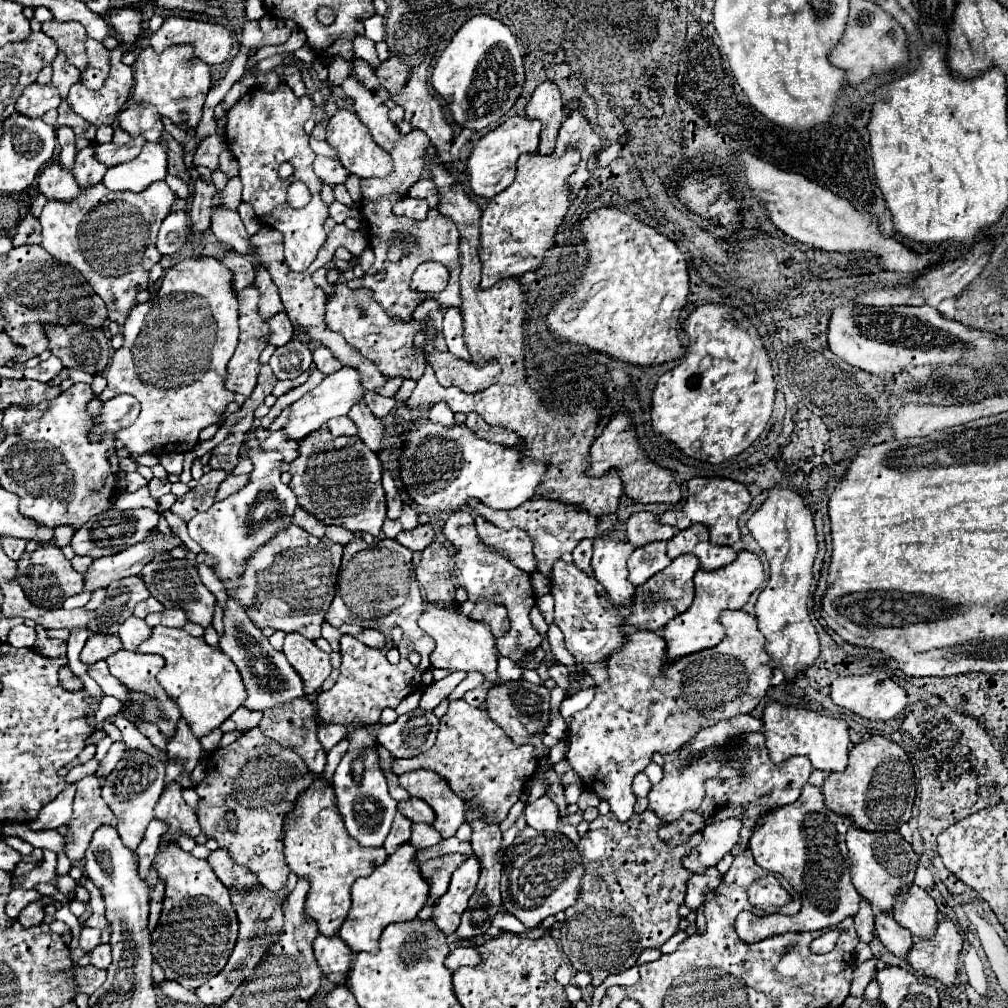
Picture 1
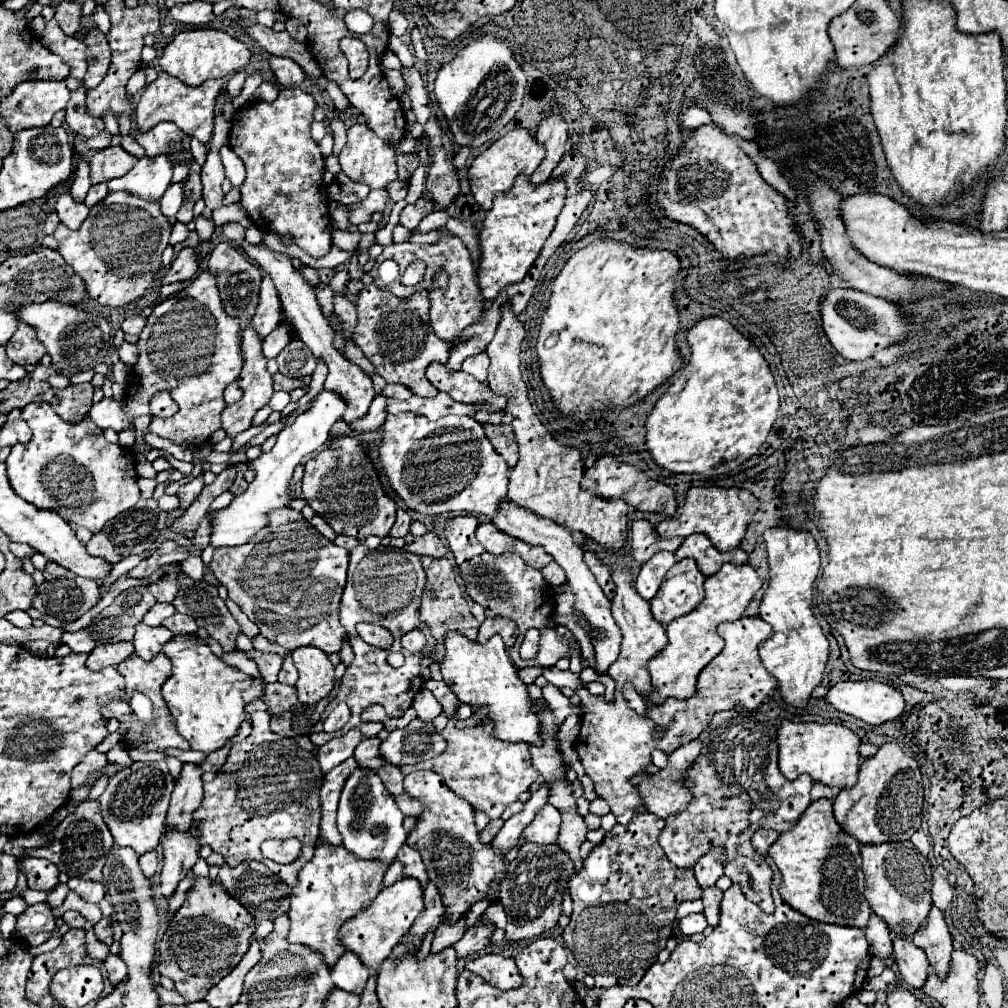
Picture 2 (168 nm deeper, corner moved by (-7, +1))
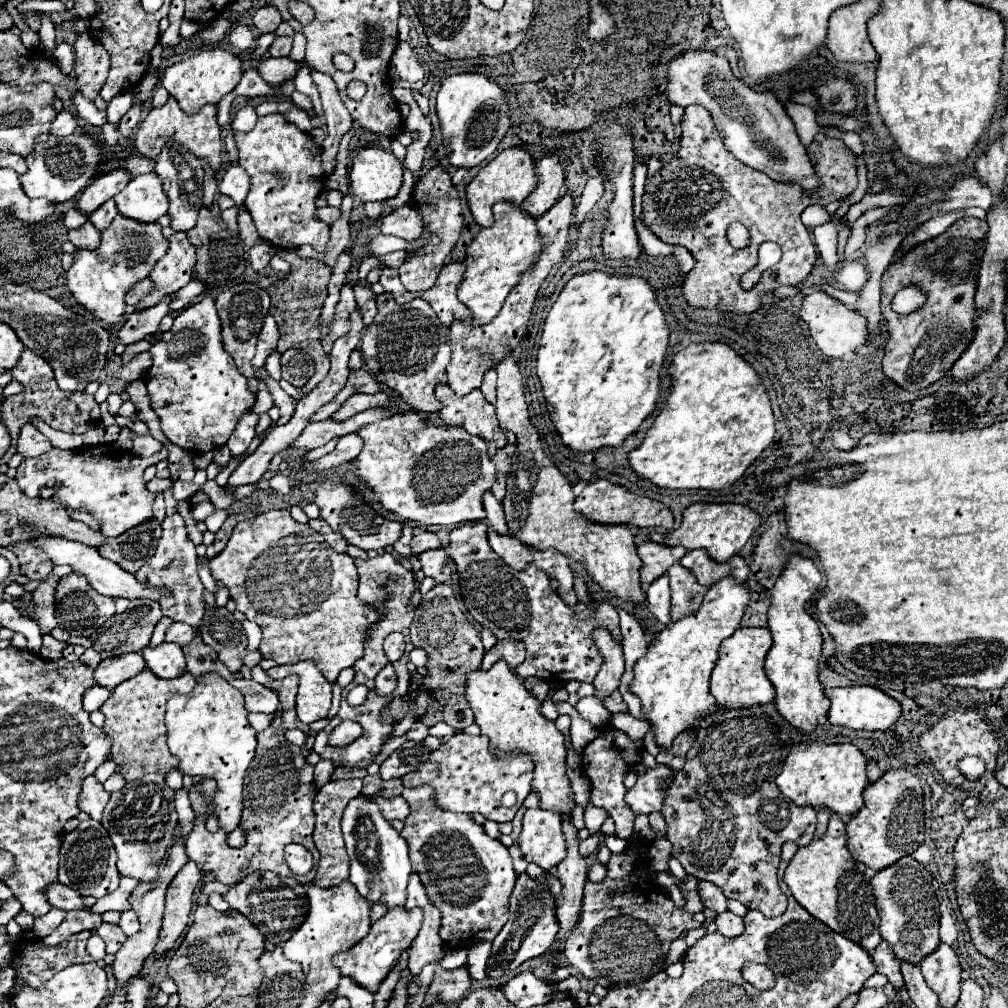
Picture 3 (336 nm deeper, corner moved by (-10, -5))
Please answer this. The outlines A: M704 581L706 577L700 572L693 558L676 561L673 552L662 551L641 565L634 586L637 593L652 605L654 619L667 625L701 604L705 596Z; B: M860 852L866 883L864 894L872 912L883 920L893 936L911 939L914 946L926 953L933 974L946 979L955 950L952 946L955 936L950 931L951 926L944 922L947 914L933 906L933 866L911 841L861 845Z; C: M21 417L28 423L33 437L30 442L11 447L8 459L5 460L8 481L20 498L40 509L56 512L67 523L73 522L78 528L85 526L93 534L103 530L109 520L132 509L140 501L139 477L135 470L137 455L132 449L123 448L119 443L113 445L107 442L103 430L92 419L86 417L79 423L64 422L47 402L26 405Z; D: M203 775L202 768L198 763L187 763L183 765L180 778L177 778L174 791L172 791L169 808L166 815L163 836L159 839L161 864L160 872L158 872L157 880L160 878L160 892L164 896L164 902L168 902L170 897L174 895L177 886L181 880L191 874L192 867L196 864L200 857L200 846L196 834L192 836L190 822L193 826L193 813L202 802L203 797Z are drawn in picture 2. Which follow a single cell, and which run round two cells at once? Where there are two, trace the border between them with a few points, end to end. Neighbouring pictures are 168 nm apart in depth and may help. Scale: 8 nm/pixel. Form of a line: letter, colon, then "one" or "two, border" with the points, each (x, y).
A: two, border (677, 561), (664, 575), (657, 592), (649, 601)
B: two, border (932, 905), (925, 920), (911, 938)
C: one
D: two, border (189, 829), (178, 830), (175, 827), (167, 827), (164, 830)

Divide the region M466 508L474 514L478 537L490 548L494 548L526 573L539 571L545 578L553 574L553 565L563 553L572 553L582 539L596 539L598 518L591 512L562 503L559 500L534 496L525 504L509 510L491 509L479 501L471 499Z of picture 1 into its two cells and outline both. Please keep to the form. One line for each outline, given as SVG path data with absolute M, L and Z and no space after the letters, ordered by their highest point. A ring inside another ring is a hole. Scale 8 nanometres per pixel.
M534 496L525 504L509 510L491 509L485 503L480 502L479 499L471 499L466 508L474 516L483 517L496 527L507 530L512 527L520 527L520 530L527 531L528 538L532 539L534 545L533 553L536 557L536 571L539 571L545 578L551 577L553 565L561 559L563 553L572 553L582 539L593 540L597 536L598 518L596 515L591 515L591 512L572 506L572 504L562 503L559 500L544 499L541 496Z
M474 516L474 522L478 537L485 545L506 554L506 557L521 571L531 574L537 570L534 545L532 539L528 538L527 531L520 530L520 527L508 530L496 527L480 516Z

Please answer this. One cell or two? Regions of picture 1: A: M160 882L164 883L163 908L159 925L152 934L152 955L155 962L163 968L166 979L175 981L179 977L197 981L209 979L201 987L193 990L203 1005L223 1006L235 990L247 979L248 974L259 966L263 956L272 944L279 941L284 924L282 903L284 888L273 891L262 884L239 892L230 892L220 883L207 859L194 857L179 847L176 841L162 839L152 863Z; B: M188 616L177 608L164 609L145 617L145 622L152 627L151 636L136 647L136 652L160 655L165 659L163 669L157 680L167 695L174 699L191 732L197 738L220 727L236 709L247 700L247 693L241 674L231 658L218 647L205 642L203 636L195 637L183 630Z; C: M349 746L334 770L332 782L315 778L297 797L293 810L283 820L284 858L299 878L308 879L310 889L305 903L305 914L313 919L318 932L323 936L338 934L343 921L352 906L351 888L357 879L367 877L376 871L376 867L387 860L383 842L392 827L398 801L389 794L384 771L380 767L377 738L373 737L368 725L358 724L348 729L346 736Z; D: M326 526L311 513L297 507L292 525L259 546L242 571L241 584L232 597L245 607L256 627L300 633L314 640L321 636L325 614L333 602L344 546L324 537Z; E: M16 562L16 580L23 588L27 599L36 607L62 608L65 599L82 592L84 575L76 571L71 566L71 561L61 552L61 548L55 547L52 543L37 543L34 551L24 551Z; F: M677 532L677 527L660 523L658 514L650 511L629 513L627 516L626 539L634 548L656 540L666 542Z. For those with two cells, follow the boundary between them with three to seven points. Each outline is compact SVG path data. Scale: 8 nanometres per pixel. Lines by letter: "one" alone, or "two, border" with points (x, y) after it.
A: two, border (231, 893), (229, 897), (236, 915), (237, 935), (230, 955), (222, 968), (208, 978)
B: two, border (152, 627), (164, 625), (181, 628)
C: two, border (330, 782), (335, 805), (347, 833), (362, 846), (382, 846)
D: two, border (292, 524), (307, 530), (315, 536), (323, 536)
E: one
F: one

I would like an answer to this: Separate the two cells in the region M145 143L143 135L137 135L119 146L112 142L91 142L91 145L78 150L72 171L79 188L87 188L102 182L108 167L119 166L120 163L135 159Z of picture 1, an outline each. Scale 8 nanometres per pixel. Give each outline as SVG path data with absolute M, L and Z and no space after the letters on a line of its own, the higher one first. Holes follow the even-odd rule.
M137 135L132 136L127 143L119 146L112 142L98 144L95 150L96 158L107 167L119 166L120 163L135 159L145 143L143 135Z
M91 142L91 145L78 150L76 153L72 171L79 188L96 185L96 183L102 182L105 176L108 167L96 158L96 147L98 147L98 144Z

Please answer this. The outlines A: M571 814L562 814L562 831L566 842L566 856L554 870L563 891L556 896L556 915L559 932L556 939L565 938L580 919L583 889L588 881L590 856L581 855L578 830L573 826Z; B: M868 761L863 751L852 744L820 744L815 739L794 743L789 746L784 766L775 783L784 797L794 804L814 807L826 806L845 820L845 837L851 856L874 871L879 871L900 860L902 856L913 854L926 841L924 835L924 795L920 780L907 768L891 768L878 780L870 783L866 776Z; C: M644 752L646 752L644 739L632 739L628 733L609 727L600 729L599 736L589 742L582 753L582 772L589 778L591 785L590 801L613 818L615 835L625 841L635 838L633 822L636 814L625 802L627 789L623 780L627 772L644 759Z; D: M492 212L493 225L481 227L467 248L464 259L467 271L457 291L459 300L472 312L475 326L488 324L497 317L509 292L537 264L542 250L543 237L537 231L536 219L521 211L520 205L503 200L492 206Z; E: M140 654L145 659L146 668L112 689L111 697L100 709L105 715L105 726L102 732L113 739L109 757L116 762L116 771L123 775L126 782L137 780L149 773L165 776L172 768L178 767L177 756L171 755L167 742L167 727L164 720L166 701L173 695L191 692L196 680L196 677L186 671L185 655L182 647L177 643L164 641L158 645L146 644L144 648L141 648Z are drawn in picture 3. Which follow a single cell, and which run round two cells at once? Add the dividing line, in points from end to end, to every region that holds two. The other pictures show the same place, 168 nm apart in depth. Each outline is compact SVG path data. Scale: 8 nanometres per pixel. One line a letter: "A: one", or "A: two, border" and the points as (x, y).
A: one
B: two, border (869, 782), (862, 790), (863, 802), (861, 806), (845, 820)
C: one
D: one
E: two, border (146, 667), (156, 675), (165, 678), (179, 675), (185, 671)

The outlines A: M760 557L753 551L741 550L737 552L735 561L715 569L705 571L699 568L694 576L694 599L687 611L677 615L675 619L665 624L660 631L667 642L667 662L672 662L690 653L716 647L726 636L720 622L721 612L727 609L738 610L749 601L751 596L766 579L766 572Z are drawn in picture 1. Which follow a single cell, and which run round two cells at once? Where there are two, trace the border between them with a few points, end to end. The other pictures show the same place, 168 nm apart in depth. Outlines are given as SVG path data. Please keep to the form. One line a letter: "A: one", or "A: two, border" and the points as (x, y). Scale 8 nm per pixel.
A: one

